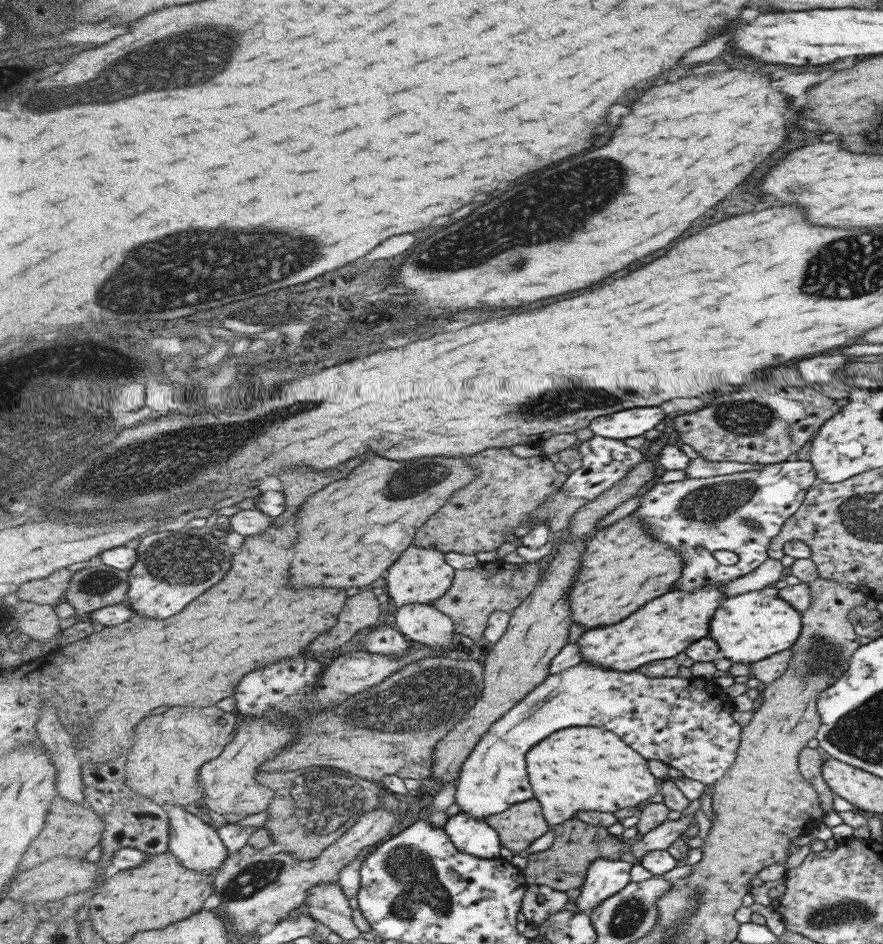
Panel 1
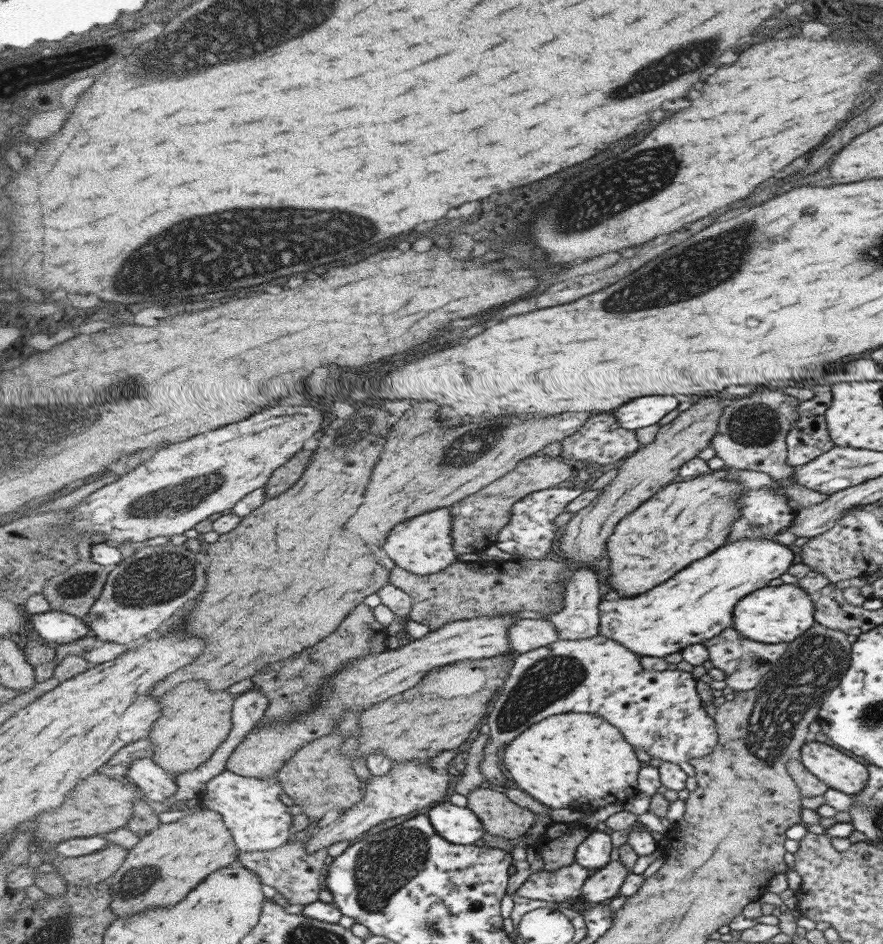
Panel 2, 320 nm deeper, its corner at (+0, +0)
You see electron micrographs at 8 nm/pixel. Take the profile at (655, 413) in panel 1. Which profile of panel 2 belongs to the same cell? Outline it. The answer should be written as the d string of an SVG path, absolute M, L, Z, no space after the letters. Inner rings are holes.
M645 396L614 411L618 423L627 430L639 430L657 424L663 416L679 406L675 396Z

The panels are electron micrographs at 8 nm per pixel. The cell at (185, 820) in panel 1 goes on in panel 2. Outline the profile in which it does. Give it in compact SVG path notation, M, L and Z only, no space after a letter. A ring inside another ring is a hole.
M152 757L135 759L128 771L130 778L144 790L149 801L163 802L177 792L173 774L159 766Z

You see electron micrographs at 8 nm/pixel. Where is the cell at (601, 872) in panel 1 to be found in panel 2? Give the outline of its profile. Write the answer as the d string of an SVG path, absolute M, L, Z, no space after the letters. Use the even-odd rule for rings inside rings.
M594 830L579 845L576 862L589 870L599 870L611 862L613 842L611 836L604 831Z

